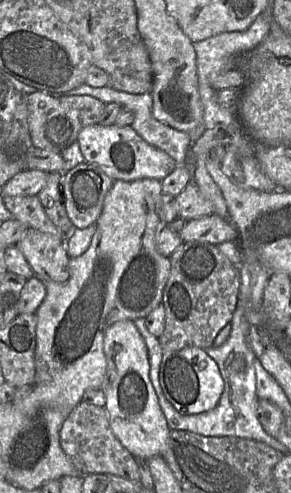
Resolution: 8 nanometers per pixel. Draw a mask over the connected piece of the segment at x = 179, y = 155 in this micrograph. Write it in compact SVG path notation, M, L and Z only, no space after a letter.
M82 84L81 86L69 90L65 93L51 96L79 96L79 95L88 95L94 98L97 98L108 104L110 102L118 103L122 106L122 109L130 110L134 119L131 123L131 127L137 132L137 134L143 138L150 145L163 150L166 152L177 164L177 166L182 166L185 163L187 153L189 152L192 142L189 135L183 131L176 130L169 125L166 125L152 116L152 96L150 93L144 94L131 94L127 92L122 92L113 89L110 86L105 86L101 88L96 88L89 86L87 84Z

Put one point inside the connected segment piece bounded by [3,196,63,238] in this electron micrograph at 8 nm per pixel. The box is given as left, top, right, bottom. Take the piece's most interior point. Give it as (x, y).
(27, 209)

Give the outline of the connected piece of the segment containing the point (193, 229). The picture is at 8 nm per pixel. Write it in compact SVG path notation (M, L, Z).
M215 213L188 221L179 235L183 242L220 244L237 240L235 227L227 219Z

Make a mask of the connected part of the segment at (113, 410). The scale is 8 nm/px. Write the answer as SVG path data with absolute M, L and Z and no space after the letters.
M133 320L118 321L106 329L104 355L107 367L101 388L106 397L104 408L111 430L138 460L148 461L153 456L163 456L170 428L149 378L147 346Z

